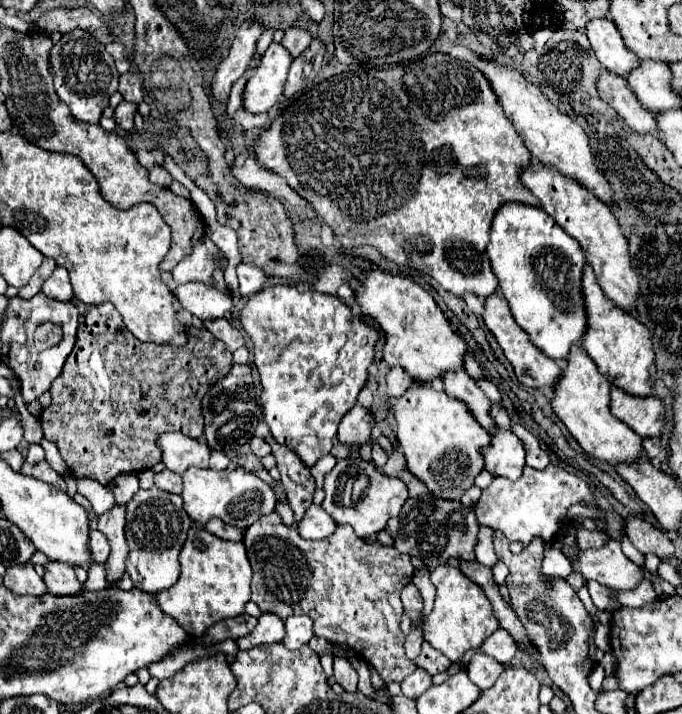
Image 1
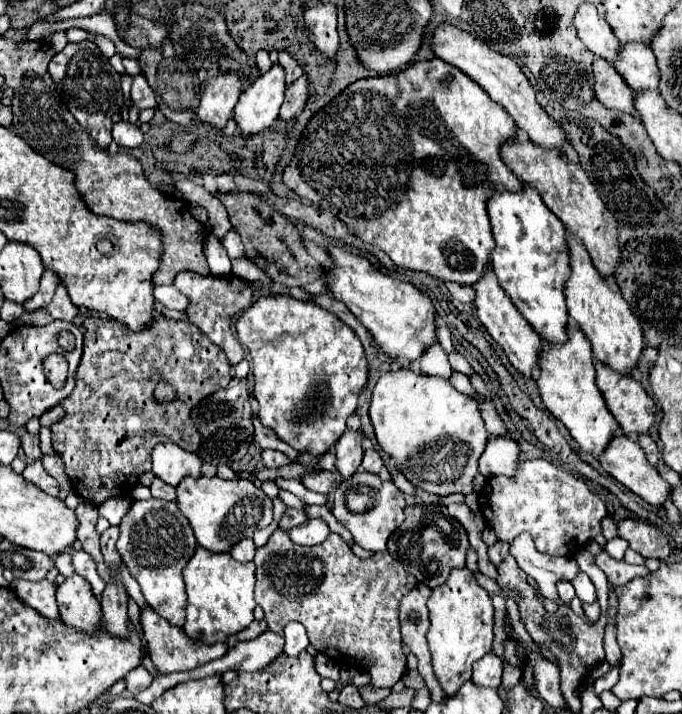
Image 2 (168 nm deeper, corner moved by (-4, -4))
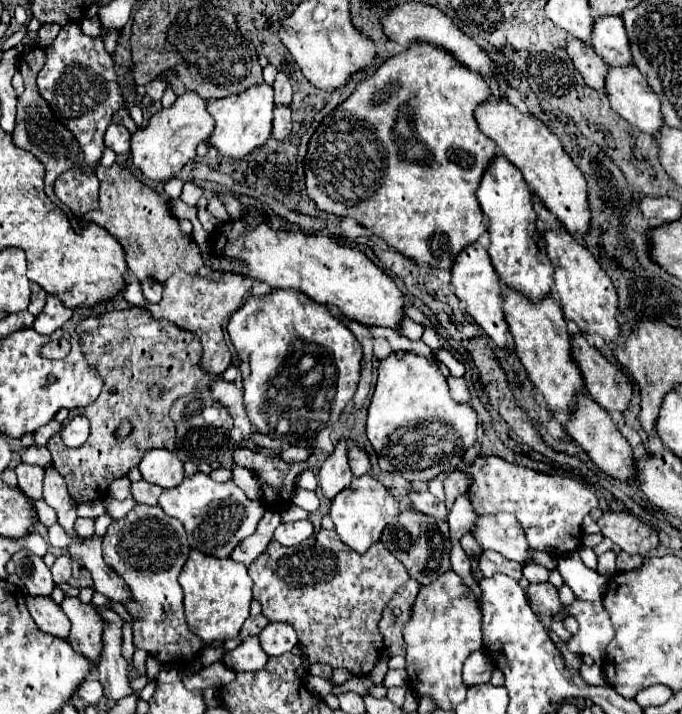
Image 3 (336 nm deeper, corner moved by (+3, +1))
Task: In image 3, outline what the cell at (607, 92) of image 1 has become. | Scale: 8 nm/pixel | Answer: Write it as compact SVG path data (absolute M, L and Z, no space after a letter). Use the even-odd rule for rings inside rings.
M569 37L567 39L567 53L569 53L573 65L583 75L585 83L595 91L605 91L605 73L609 73L609 67L595 53L595 49L589 43Z

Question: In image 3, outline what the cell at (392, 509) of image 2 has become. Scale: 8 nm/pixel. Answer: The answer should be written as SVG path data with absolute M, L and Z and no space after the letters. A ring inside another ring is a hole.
M373 475L353 477L351 485L345 487L331 501L329 515L335 523L335 531L345 545L349 545L357 553L365 553L373 543L379 541L383 529L399 515L399 501L381 485Z

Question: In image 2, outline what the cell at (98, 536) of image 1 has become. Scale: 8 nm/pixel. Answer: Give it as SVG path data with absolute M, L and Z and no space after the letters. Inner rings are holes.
M84 550L74 552L74 554L72 554L72 568L74 568L74 574L84 576L84 578L92 584L92 590L94 590L96 596L104 592L106 584L100 580L100 576L98 576L98 572L96 572L96 564L94 564L94 560L92 560L90 554L86 554Z

